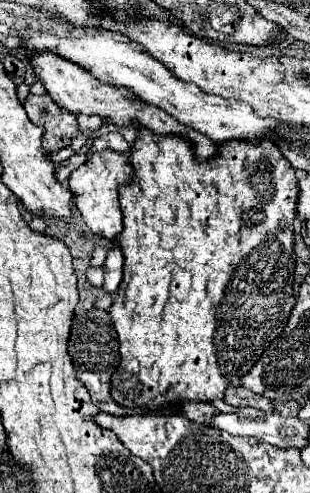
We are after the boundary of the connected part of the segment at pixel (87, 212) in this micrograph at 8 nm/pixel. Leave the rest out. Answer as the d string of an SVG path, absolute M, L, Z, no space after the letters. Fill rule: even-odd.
M101 151L89 157L85 165L75 169L69 175L69 189L75 195L75 205L87 223L87 227L105 239L115 239L123 229L123 215L119 211L119 185L127 183L133 177L133 167L129 163L129 157L115 151Z

